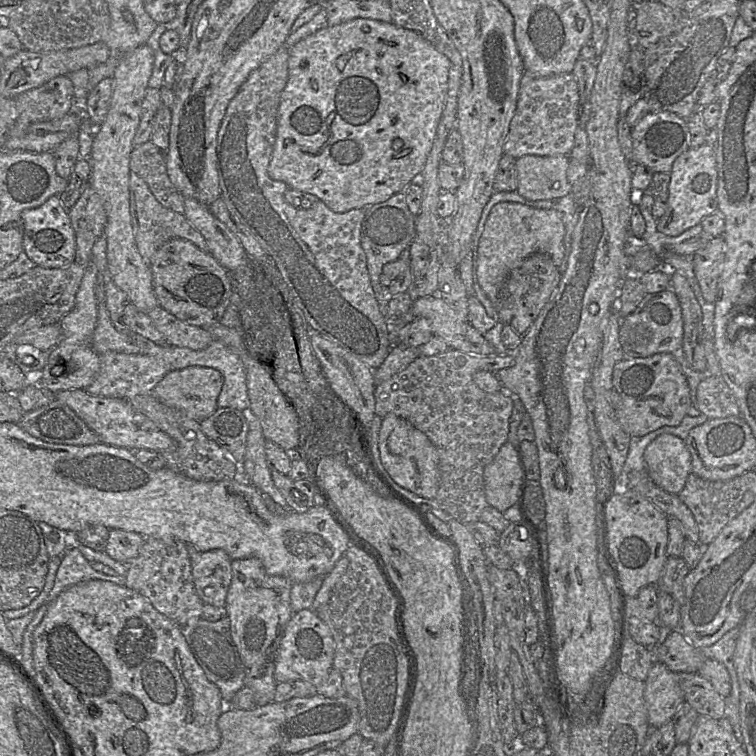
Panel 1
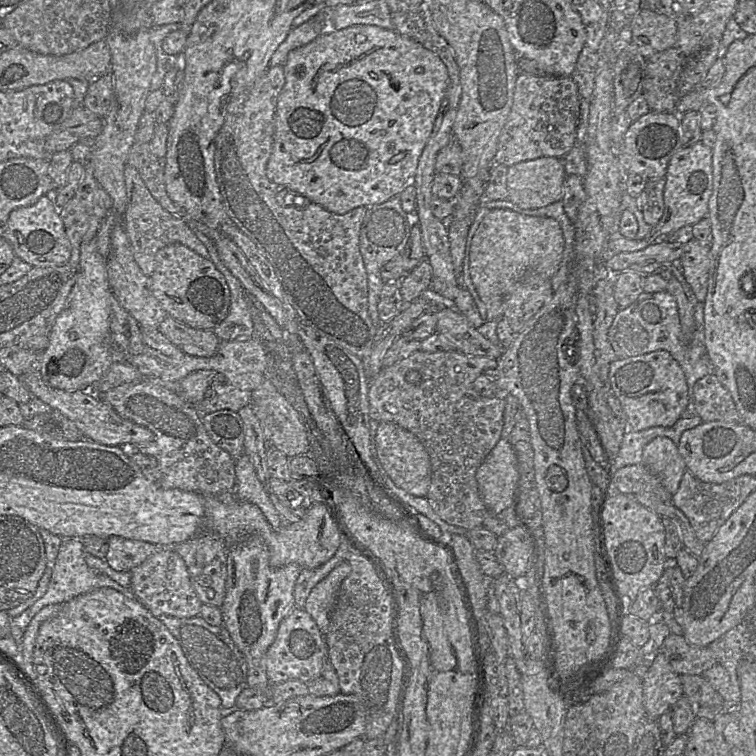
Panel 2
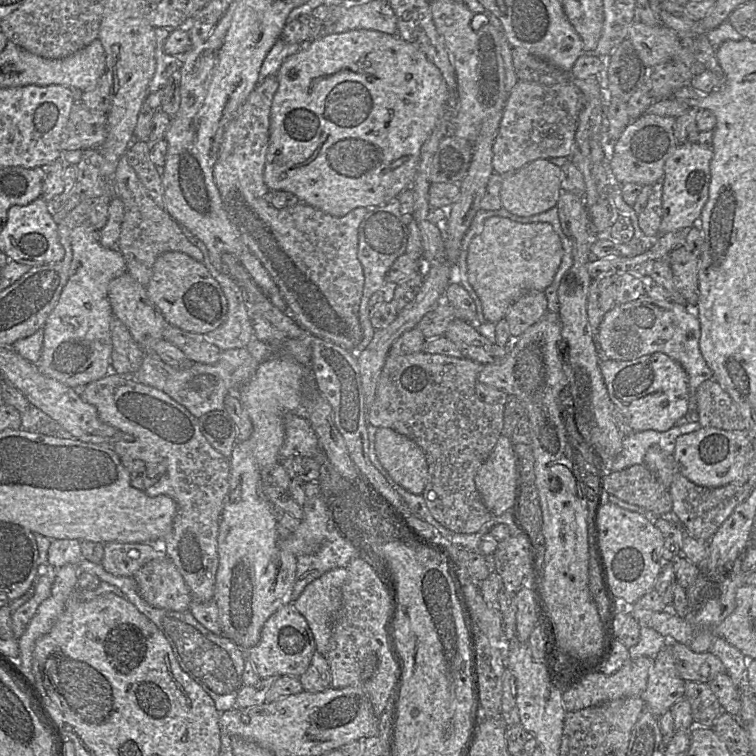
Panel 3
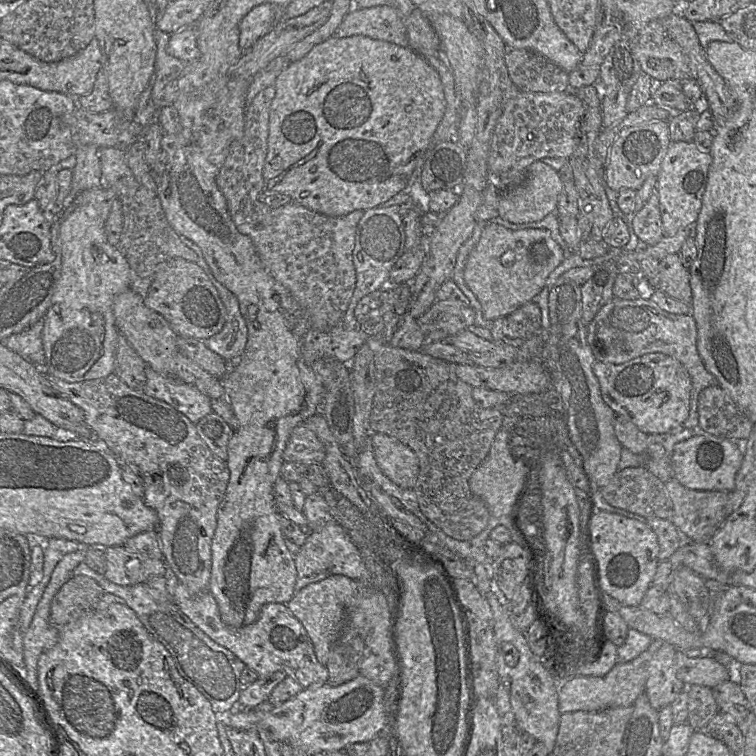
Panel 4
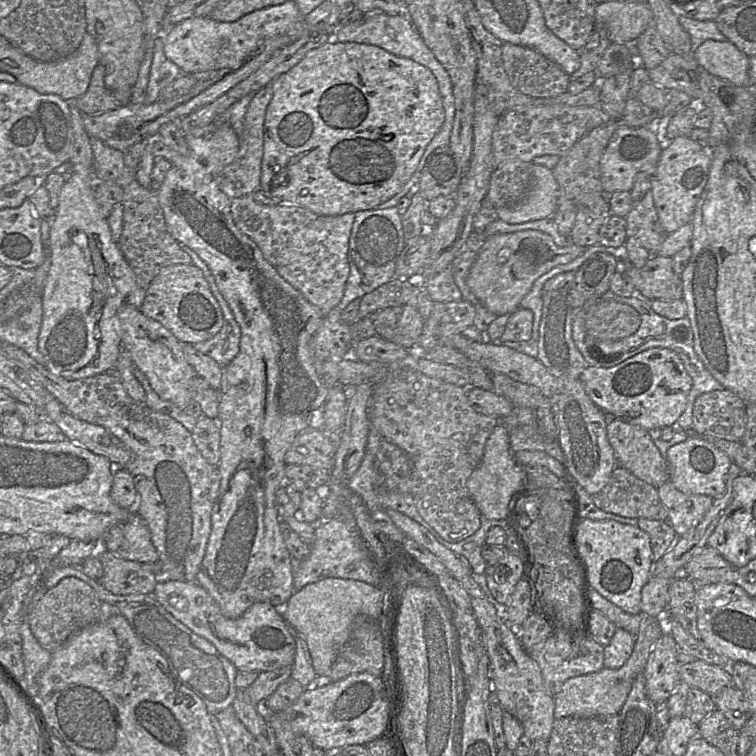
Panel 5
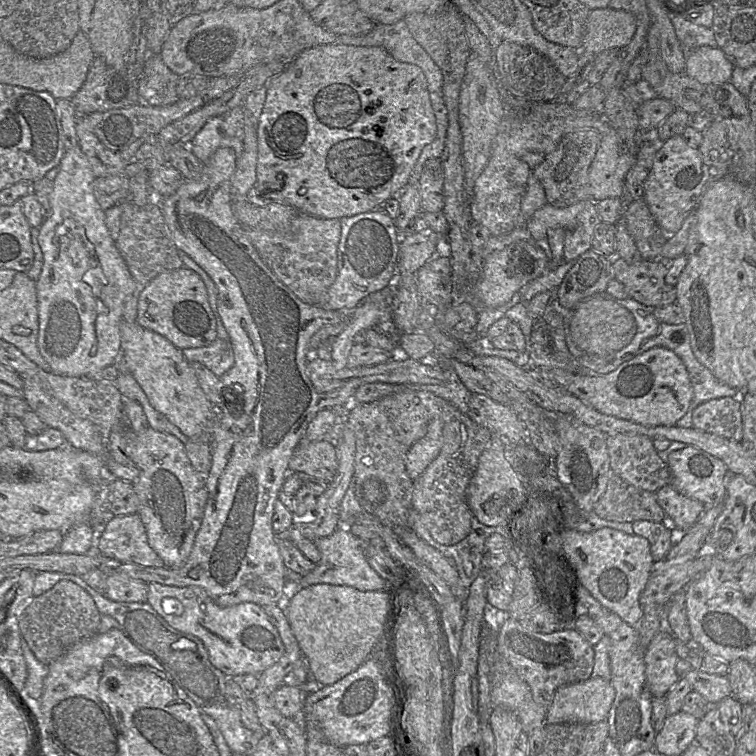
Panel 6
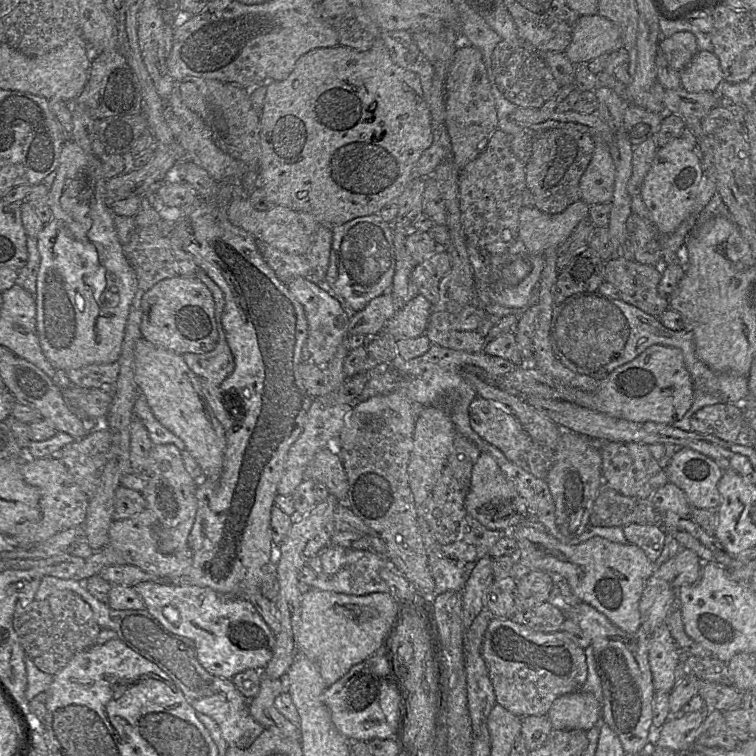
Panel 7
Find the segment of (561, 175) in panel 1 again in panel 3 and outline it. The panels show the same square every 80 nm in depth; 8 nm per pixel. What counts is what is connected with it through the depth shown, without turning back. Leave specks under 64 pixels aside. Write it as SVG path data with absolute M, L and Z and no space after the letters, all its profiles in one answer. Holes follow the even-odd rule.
M537 159L503 176L500 191L502 207L517 216L532 216L556 206L561 192L561 168L548 159Z

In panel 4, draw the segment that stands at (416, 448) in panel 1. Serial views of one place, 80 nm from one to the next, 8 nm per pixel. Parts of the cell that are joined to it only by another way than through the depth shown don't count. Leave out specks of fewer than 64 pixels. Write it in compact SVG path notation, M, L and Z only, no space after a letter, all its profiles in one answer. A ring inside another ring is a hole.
M379 432L373 434L371 444L383 473L400 487L413 489L419 474L415 452L398 439Z

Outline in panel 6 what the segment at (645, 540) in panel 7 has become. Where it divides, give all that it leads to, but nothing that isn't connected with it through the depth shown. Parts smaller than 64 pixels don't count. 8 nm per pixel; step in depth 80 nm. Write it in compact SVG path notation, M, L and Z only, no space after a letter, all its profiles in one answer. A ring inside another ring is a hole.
M648 520L632 522L633 534L642 536L649 541L650 552L654 563L664 559L670 547L672 527L664 523L656 523Z

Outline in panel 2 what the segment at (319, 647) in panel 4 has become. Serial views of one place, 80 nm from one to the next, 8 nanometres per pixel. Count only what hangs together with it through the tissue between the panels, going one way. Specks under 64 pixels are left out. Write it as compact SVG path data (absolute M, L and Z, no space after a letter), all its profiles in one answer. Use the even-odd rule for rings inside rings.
M348 561L341 562L312 588L306 599L303 609L310 614L324 636L330 623L341 583L350 572L351 567Z

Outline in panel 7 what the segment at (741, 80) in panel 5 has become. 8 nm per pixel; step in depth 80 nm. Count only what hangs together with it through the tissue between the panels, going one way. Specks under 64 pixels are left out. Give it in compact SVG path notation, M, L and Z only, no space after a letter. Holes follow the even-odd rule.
M698 51L689 65L680 72L681 87L691 93L714 92L722 81L720 62L713 51Z

